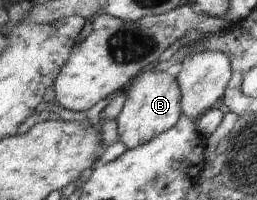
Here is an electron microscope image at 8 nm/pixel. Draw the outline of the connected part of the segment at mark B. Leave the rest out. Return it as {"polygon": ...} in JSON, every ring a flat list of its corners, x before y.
{"polygon":[[147,69,133,80,124,89,127,99,123,111,116,119,118,121,118,135,127,149,142,146,166,133,177,125,182,113,182,87,176,77,162,71]]}

